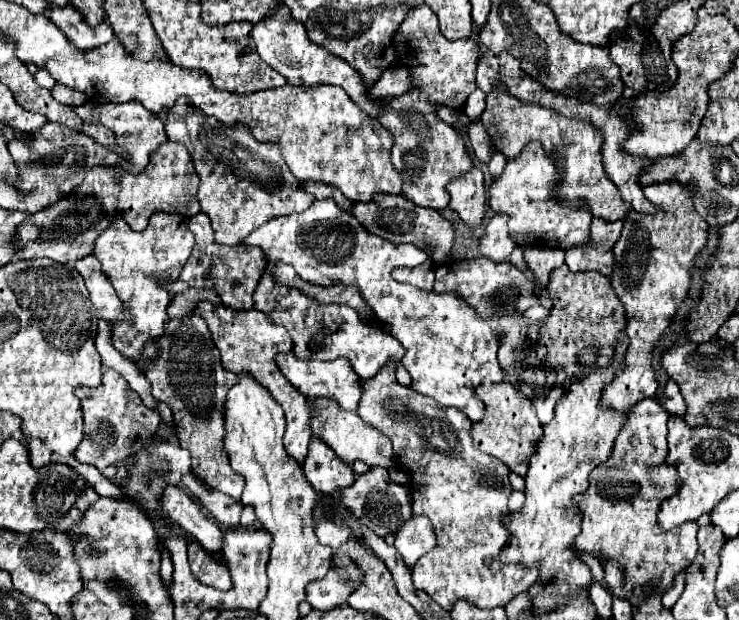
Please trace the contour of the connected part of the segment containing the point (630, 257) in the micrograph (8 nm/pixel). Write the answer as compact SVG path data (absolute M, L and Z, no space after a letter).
M669 181L669 183L649 185L649 187L645 187L643 193L661 211L657 211L653 215L629 211L625 215L623 231L621 231L621 237L619 237L621 241L619 241L619 247L617 247L617 251L625 251L623 261L621 261L621 267L617 267L617 255L615 255L615 267L613 267L613 273L609 275L611 287L619 295L619 301L625 307L625 319L627 319L625 333L629 337L629 345L627 345L627 351L625 351L625 369L619 369L615 373L615 379L603 389L601 405L609 407L609 409L613 409L621 415L627 415L629 409L635 407L635 403L639 403L641 399L649 399L649 397L655 395L657 381L655 381L655 373L653 373L653 367L651 367L651 349L657 345L661 333L671 323L681 299L687 295L687 287L691 283L689 269L693 267L695 255L707 243L707 223L697 215L697 211L693 209L691 195L683 193L683 187L679 183Z

